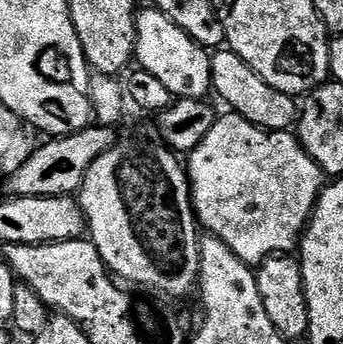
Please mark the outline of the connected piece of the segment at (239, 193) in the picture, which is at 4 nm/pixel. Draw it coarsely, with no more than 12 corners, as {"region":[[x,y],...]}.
{"region":[[236,113],[189,151],[203,231],[251,268],[299,249],[324,171]]}

